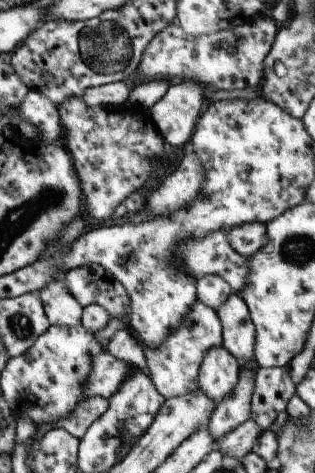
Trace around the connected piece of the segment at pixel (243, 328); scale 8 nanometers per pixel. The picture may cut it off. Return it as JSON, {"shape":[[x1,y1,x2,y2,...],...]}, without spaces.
{"shape":[[232,292,217,307,216,315,222,328,222,345,235,357,239,368,251,367,255,372,259,366,253,354,254,326,241,296]]}

